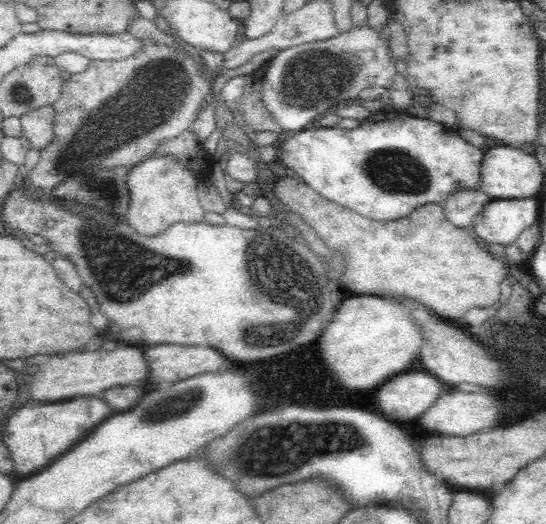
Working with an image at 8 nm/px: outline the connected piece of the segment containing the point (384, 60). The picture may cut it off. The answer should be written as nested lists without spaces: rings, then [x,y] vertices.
[[[364,25],[338,33],[330,39],[300,43],[278,51],[266,71],[262,105],[272,113],[274,121],[284,131],[304,131],[314,127],[318,119],[340,103],[360,101],[360,93],[372,87],[390,87],[398,77],[396,57],[390,49],[390,39],[380,31]]]

